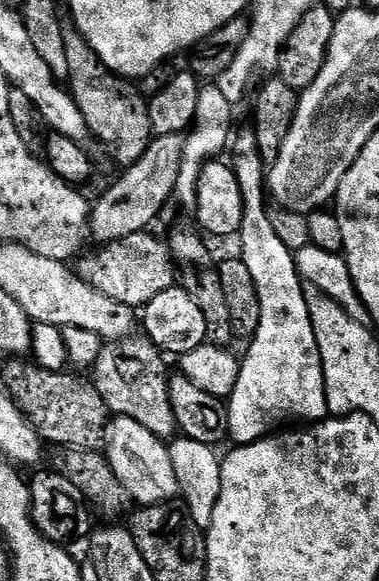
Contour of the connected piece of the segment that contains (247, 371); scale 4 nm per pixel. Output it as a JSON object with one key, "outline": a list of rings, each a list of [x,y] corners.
{"outline":[[[239,131],[235,132],[230,147],[230,166],[238,177],[244,202],[238,255],[246,269],[250,269],[260,306],[258,329],[247,344],[248,352],[240,359],[238,385],[234,385],[234,393],[226,401],[228,439],[233,444],[243,445],[266,439],[289,425],[321,422],[329,418],[329,414],[322,357],[310,321],[306,287],[296,271],[294,252],[278,241],[269,208],[264,208],[266,164],[260,156],[256,132]]]}

